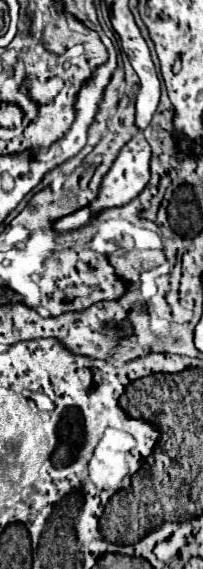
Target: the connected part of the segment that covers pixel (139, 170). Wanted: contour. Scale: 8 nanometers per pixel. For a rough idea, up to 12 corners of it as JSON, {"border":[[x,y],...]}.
{"border":[[131,139],[119,151],[89,205],[59,217],[75,231],[105,209],[123,207],[151,177],[151,147]]}

